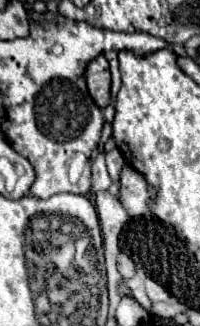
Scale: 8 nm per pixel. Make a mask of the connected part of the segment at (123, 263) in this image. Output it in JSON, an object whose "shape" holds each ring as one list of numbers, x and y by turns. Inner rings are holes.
{"shape":[[120,254,120,256,118,256,118,270,120,270,120,274,122,274,122,278,124,278,124,280,132,278,132,276,134,276,134,272,136,272,134,262,132,262,126,254]]}

